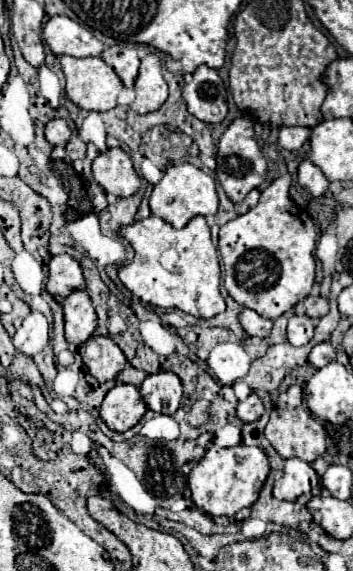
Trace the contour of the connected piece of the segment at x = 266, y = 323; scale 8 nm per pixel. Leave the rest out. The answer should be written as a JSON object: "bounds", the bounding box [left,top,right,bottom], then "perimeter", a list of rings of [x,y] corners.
{"bounds":[240,308,272,338],"perimeter":[[[250,308],[242,310],[240,324],[248,332],[248,336],[256,336],[256,338],[266,338],[272,330],[272,320],[262,318],[256,310],[250,310]]]}

